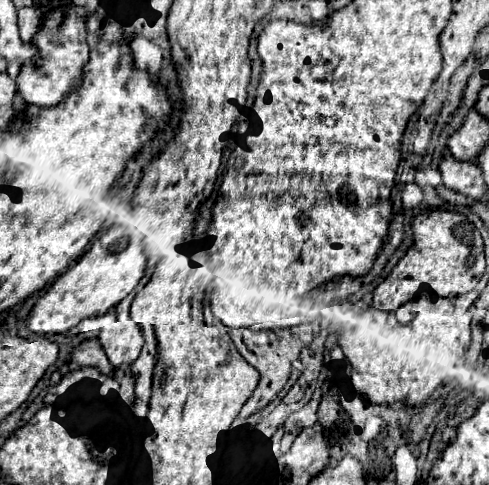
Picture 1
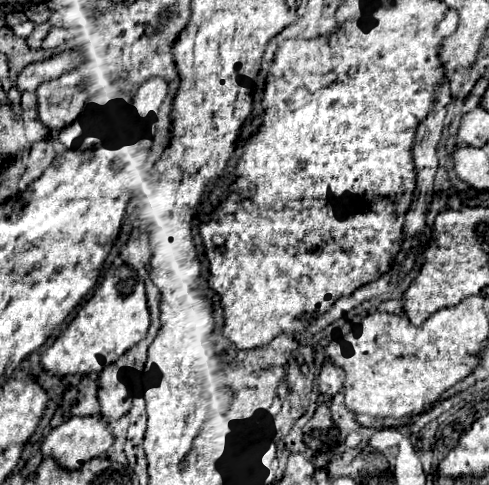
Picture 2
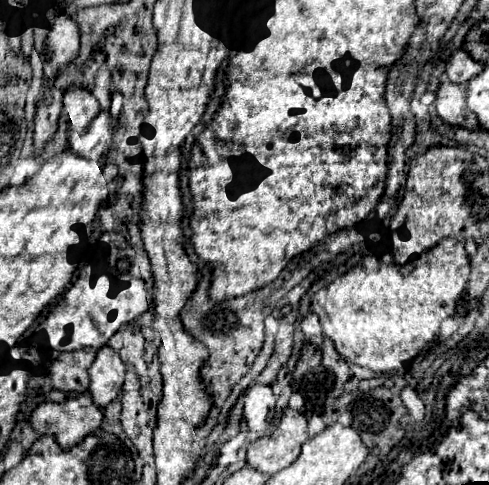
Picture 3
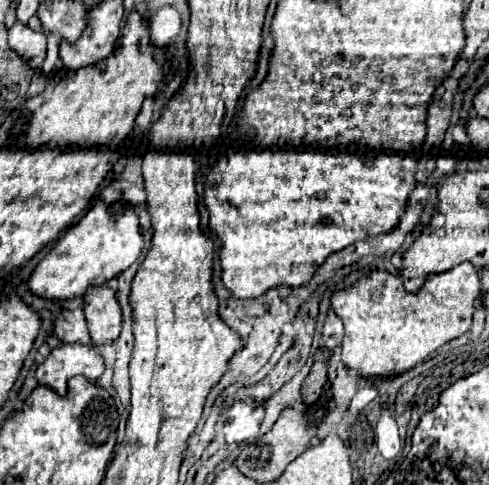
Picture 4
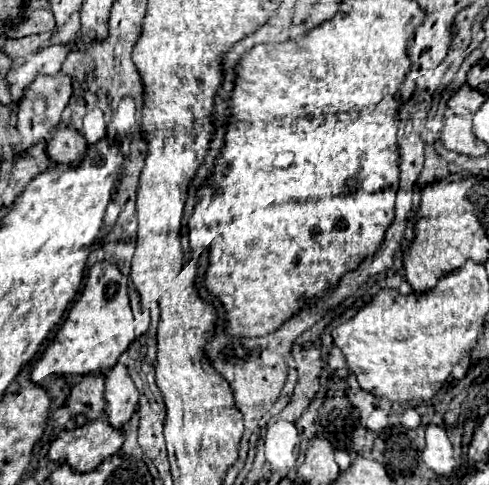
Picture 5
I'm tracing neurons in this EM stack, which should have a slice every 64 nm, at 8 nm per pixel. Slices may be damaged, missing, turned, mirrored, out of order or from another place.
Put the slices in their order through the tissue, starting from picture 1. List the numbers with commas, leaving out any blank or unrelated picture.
1, 4, 2, 5, 3

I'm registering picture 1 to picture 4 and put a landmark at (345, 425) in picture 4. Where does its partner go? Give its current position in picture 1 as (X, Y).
(360, 443)

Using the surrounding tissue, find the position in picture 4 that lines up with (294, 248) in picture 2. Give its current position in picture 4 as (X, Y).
(286, 192)

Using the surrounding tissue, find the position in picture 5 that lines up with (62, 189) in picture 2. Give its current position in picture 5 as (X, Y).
(48, 193)

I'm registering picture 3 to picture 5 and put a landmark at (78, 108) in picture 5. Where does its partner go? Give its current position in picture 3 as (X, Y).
(93, 57)

